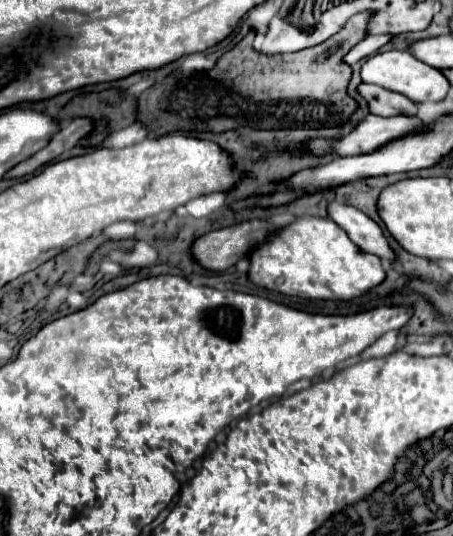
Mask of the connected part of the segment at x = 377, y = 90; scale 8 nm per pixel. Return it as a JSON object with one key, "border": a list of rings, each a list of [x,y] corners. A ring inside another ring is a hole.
{"border":[[[360,84],[358,94],[368,102],[370,114],[374,116],[414,116],[416,114],[416,104],[408,98],[402,98],[402,94],[396,94],[392,90],[386,90],[376,84]]]}

